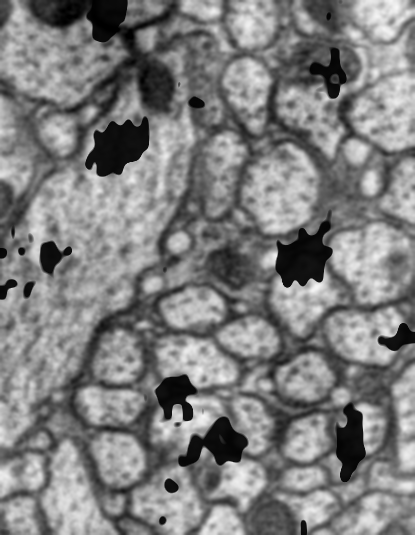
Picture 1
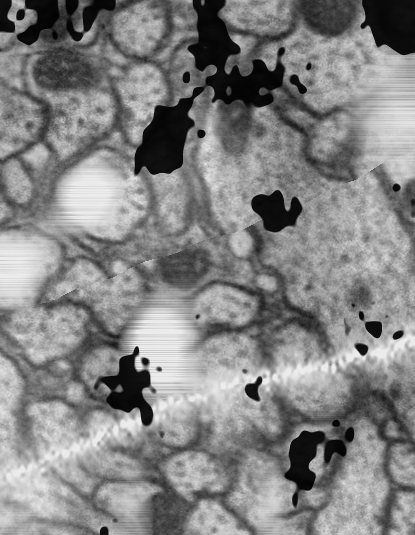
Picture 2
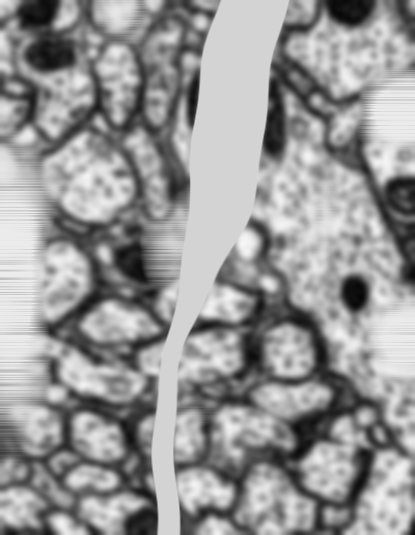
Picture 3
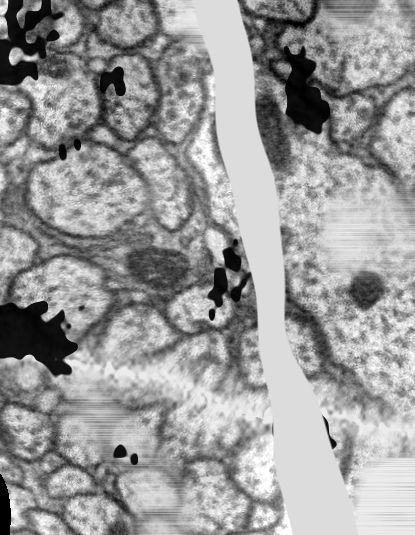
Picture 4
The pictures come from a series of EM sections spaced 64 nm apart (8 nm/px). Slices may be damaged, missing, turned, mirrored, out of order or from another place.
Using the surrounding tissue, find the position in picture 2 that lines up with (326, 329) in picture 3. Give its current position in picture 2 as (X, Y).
(328, 332)

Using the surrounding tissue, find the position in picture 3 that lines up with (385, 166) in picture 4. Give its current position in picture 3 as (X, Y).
(364, 169)

